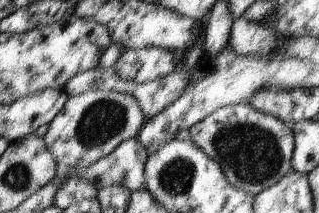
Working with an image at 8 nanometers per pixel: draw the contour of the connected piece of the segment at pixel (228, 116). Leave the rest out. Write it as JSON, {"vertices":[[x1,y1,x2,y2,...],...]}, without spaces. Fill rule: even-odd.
{"vertices":[[235,104,214,111,190,131,191,141,221,165,225,177,237,189,254,197,277,185,292,171,296,138,292,126,276,117,262,113,249,104]]}

